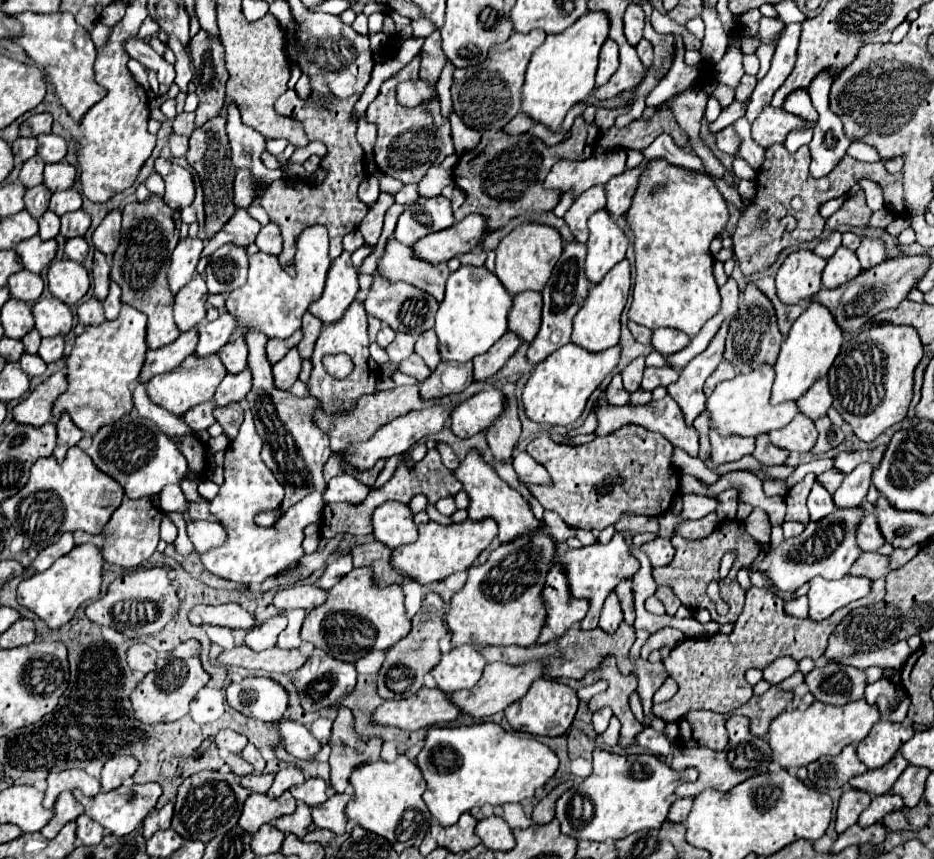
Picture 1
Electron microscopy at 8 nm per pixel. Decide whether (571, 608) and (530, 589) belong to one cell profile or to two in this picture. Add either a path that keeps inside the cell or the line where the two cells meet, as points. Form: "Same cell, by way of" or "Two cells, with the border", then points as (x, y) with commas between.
Two cells, with the border (536, 644), (546, 619), (541, 591), (552, 564)

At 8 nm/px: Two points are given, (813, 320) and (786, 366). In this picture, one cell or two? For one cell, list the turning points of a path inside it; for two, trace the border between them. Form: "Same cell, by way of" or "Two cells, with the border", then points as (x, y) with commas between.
Same cell, by way of (802, 342)

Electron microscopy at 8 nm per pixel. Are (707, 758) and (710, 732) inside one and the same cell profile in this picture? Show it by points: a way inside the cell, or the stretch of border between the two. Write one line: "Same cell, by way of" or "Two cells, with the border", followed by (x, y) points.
Two cells, with the border (687, 747), (703, 746), (715, 751), (726, 749), (729, 742), (726, 722), (731, 717), (731, 714)

